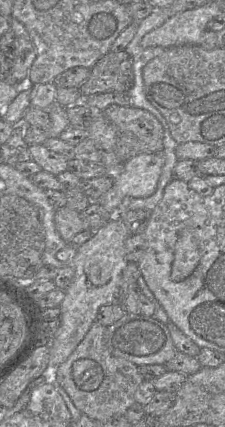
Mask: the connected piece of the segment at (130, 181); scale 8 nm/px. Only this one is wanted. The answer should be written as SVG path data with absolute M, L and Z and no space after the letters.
M164 153L139 154L126 161L118 172L109 172L112 175L114 184L112 188L103 194L99 199L91 202L98 202L113 216L119 214L120 206L126 197L147 198L154 194L165 163Z

